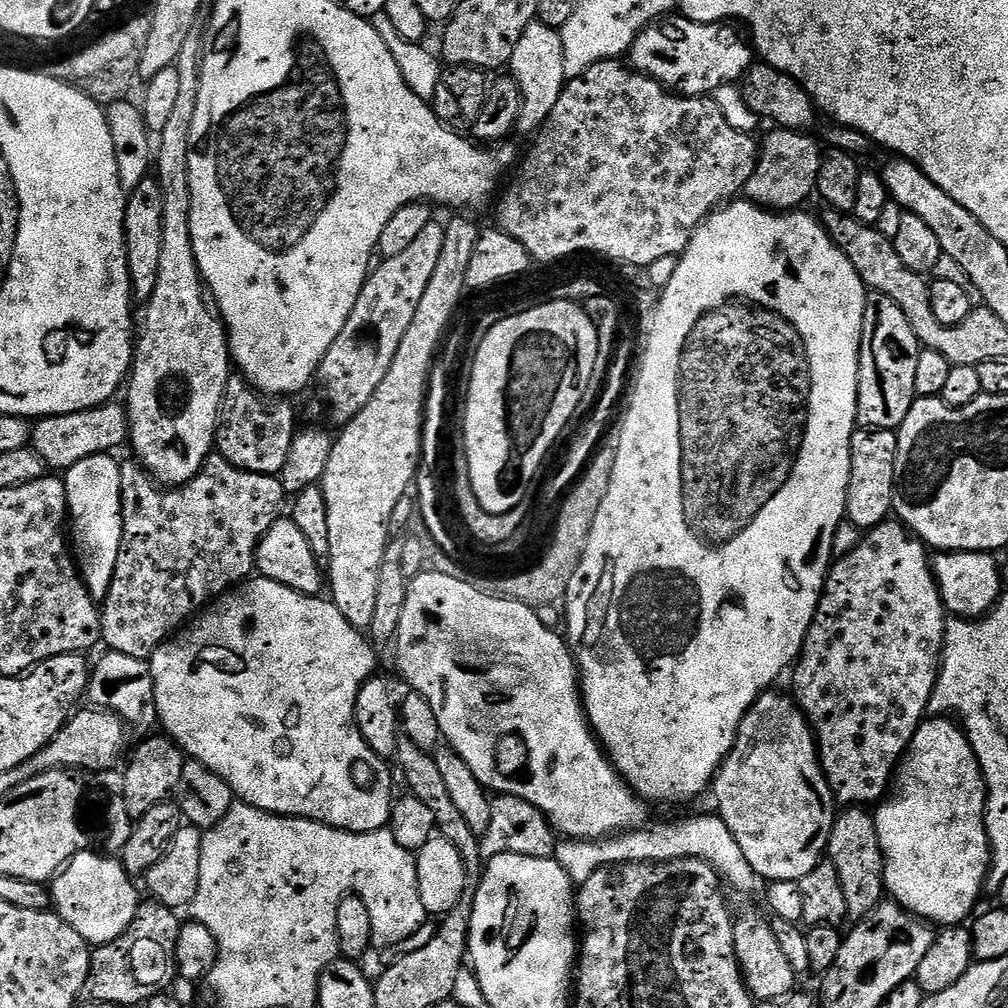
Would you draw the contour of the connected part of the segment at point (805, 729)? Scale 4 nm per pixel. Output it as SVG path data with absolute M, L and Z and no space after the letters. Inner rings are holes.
M769 690L760 695L742 718L734 746L720 764L710 785L710 792L716 795L715 811L724 819L743 857L760 878L765 882L799 882L825 859L838 808L828 780L824 777L820 754L816 751L816 737L808 725L808 719L791 695L783 696L776 691Z

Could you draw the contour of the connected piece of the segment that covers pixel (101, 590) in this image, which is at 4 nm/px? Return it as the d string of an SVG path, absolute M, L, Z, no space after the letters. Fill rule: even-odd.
M112 454L82 458L82 462L74 462L63 473L66 486L66 502L70 521L70 548L74 553L76 567L87 586L92 599L103 602L110 590L110 582L114 578L114 566L118 566L118 550L122 546L122 478L120 477L119 459Z

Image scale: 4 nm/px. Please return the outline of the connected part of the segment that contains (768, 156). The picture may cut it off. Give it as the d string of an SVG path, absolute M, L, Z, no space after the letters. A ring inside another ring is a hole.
M772 130L759 149L756 169L746 182L743 195L761 208L773 212L790 212L801 207L808 195L816 192L816 179L822 148L819 148L808 134L791 130Z

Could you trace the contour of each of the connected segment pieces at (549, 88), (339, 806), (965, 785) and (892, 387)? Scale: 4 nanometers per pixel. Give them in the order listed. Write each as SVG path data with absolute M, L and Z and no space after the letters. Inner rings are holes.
M535 20L526 26L518 47L514 50L514 58L510 65L510 74L520 83L522 90L522 110L516 123L517 129L522 133L535 134L546 122L550 110L562 98L562 90L566 83L564 75L564 47L562 38L557 29L546 26L541 20Z
M249 578L213 600L206 610L165 640L164 645L153 654L150 663L156 695L156 715L162 728L164 724L163 731L191 759L202 762L202 766L221 776L245 804L252 804L263 812L273 812L275 816L301 816L303 820L317 820L319 824L328 824L331 828L341 828L347 832L373 832L379 828L388 828L394 803L392 772L384 765L387 763L382 757L370 750L366 738L362 738L356 725L358 690L377 671L375 650L377 651L361 629L342 618L331 599L303 596L273 580Z
M952 718L925 719L921 723L919 730L914 734L914 738L908 743L908 750L904 753L894 773L894 779L890 785L890 791L887 793L886 799L874 812L878 842L882 846L882 854L884 855L884 887L887 895L895 903L899 904L907 912L920 917L921 920L933 926L963 925L977 911L976 903L980 900L980 891L983 890L984 879L988 876L988 863L991 862L992 856L994 857L994 848L993 845L988 843L988 831L986 830L986 822L984 821L984 807L987 801L988 793L984 787L984 775L980 769L980 763L961 725Z
M869 291L864 301L864 325L860 339L856 403L856 423L859 427L899 429L906 414L910 414L910 406L918 399L914 377L921 350L918 338L914 338L914 329L910 327L910 322L906 322L906 314L902 314L890 298Z

